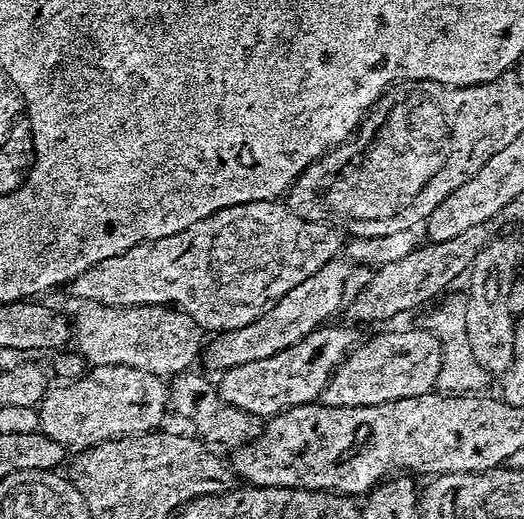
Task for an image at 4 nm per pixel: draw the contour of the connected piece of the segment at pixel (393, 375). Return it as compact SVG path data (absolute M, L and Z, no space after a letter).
M425 328L390 330L366 343L355 345L334 371L324 388L321 402L336 408L360 408L431 393L438 385L438 374L444 369L444 351L438 335Z

